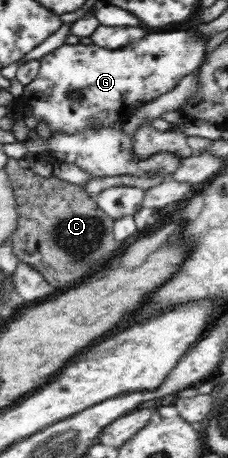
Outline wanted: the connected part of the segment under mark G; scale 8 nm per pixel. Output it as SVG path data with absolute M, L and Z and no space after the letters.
M181 31L151 32L140 42L124 49L108 50L96 45L63 44L52 52L39 58L41 66L38 76L22 86L22 94L16 98L22 109L32 112L37 122L46 121L52 129L62 131L80 131L88 126L88 121L99 122L102 125L116 125L124 123L128 116L139 108L144 101L155 100L162 94L174 90L178 82L194 72L202 64L206 52L206 42L197 42L193 34Z

